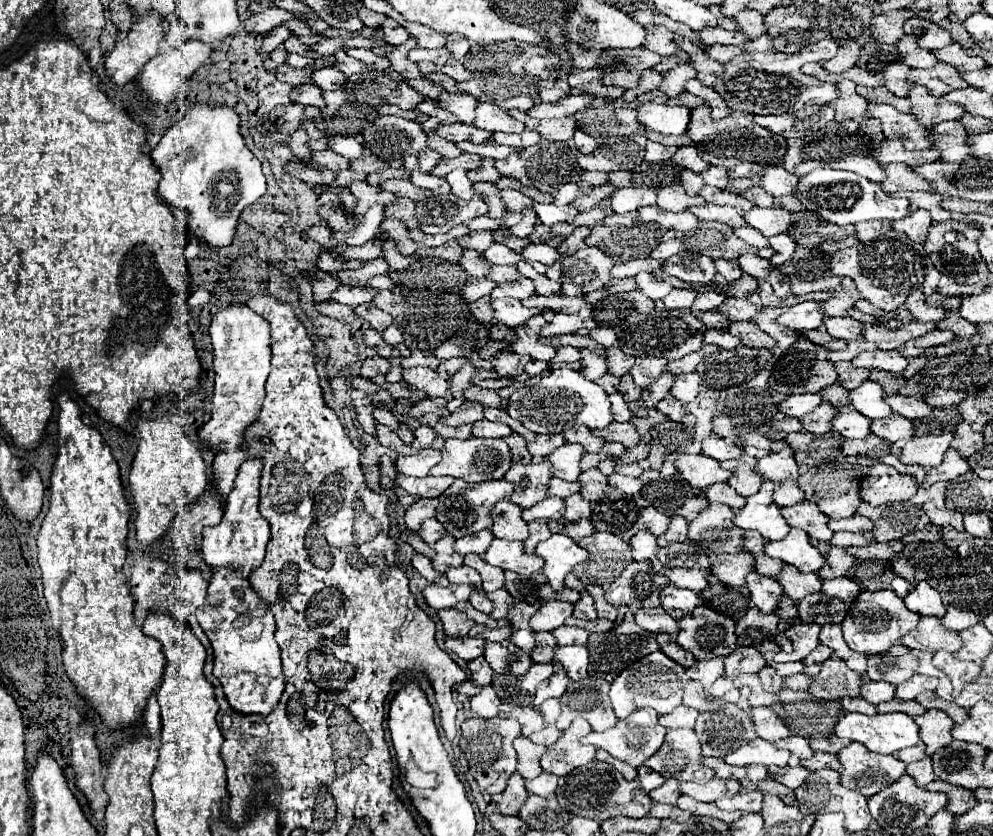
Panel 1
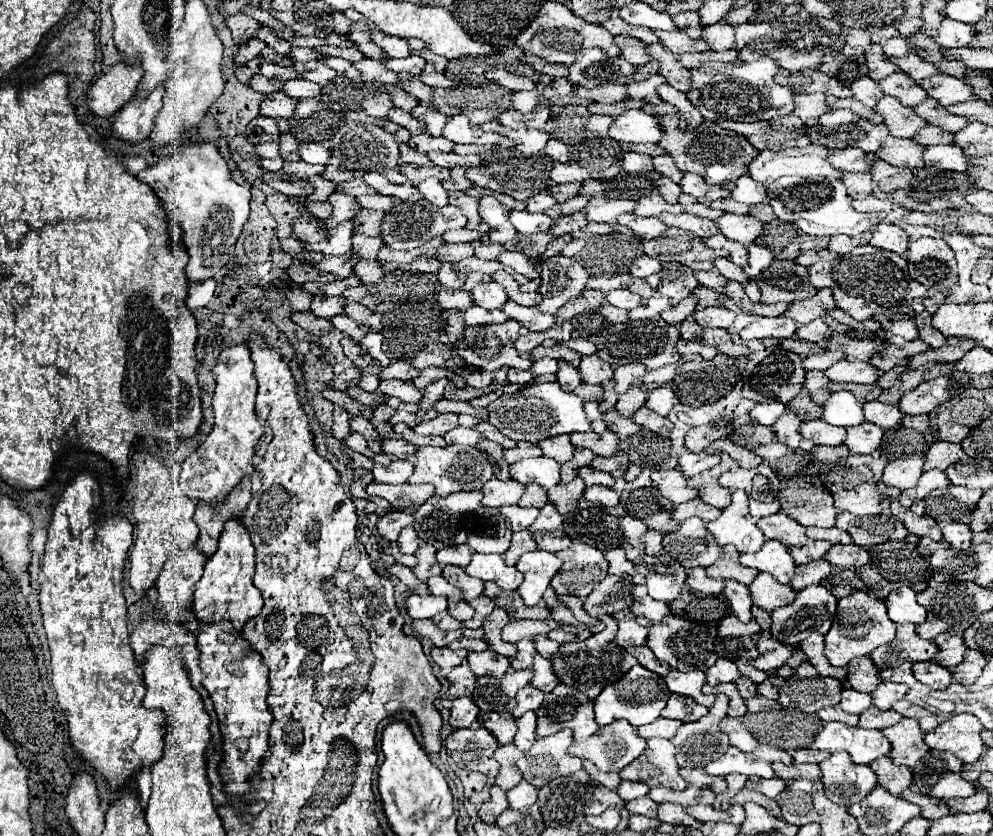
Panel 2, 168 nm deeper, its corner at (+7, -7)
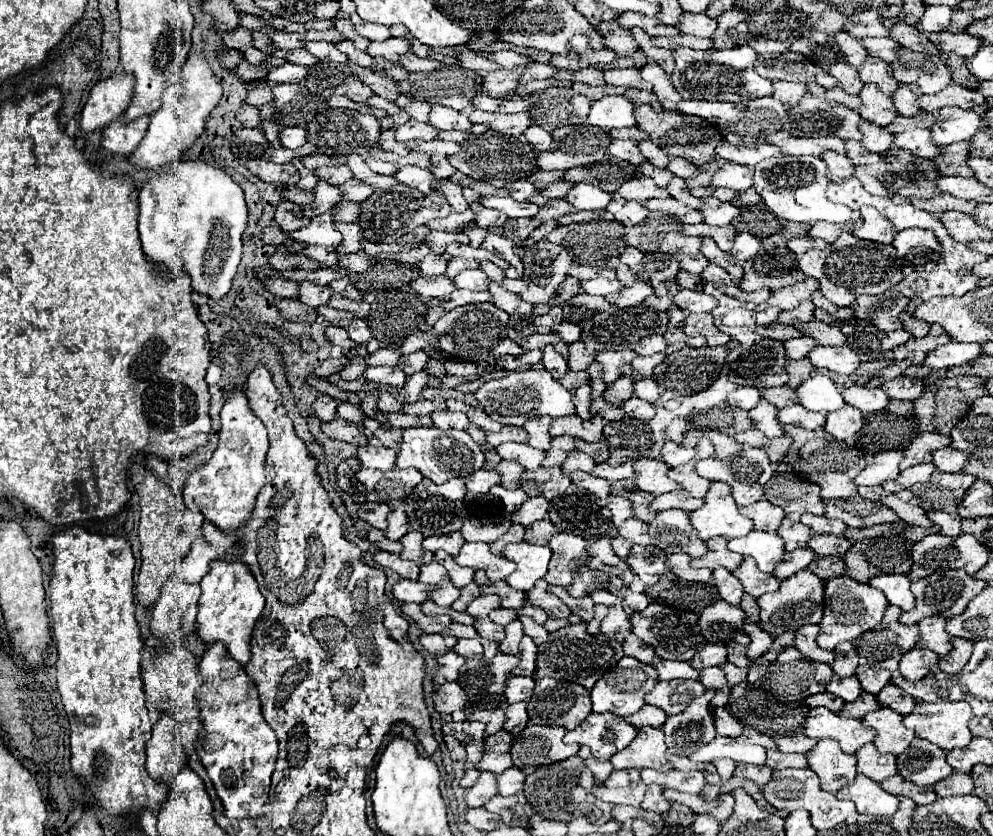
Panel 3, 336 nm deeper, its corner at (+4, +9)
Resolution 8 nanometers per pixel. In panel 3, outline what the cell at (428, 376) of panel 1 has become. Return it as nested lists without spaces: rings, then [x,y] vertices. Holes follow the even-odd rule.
[[[370,366],[364,370],[362,374],[366,380],[370,382],[378,382],[378,384],[390,384],[396,388],[402,388],[406,384],[406,374],[398,368],[398,366]]]

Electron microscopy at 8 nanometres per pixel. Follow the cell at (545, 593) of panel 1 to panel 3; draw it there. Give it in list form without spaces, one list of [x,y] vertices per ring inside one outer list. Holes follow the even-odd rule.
[[[506,580],[496,582],[494,594],[500,596],[500,606],[502,608],[522,608],[522,606],[526,606],[526,594],[508,586]]]

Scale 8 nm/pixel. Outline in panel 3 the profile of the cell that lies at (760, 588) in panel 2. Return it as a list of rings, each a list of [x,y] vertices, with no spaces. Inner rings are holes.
[[[744,558],[744,562],[734,570],[734,576],[744,584],[744,592],[758,598],[766,592],[776,592],[780,588],[780,580],[774,574],[762,572],[754,558]]]

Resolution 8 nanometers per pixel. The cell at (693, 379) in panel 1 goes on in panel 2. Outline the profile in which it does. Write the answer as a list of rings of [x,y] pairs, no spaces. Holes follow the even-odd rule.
[[[659,386],[655,390],[649,392],[649,398],[645,402],[647,408],[651,408],[653,412],[657,412],[659,416],[667,416],[667,412],[677,404],[677,396],[673,392],[671,386]]]

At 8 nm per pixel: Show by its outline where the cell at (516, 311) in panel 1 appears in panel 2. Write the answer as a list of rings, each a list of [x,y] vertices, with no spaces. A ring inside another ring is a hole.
[[[479,306],[467,308],[463,314],[463,322],[467,326],[481,326],[481,324],[501,324],[507,320],[507,316],[501,310],[485,310]]]

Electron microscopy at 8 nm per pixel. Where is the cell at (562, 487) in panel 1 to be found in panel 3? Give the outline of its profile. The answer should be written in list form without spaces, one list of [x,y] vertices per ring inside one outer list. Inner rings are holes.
[[[506,462],[500,464],[486,464],[486,468],[494,468],[496,472],[502,472],[502,486],[504,488],[520,488],[522,486],[522,474],[526,468],[518,466],[518,462]]]

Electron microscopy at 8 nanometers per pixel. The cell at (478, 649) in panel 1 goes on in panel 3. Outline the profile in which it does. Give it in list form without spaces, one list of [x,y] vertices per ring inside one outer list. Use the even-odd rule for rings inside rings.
[[[424,634],[424,636],[420,638],[420,642],[422,642],[422,646],[424,646],[428,652],[432,652],[432,654],[446,654],[446,652],[450,652],[450,650],[456,646],[458,638],[454,638],[454,636],[444,636],[444,634]]]

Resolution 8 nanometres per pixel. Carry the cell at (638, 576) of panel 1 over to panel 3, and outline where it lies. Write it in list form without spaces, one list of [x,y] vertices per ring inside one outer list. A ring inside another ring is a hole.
[[[586,570],[580,576],[574,578],[572,586],[568,586],[568,594],[574,598],[584,598],[590,594],[590,590],[600,590],[600,588],[608,588],[610,576],[602,570]]]

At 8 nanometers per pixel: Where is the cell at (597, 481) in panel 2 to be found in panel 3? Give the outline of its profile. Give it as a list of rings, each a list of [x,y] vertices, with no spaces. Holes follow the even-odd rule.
[[[574,450],[574,452],[570,452],[570,456],[564,460],[564,464],[562,464],[562,470],[566,472],[566,474],[572,474],[572,472],[576,472],[576,470],[582,470],[582,472],[592,472],[596,468],[596,462],[588,456],[588,454],[584,454],[584,452],[580,452],[580,450]]]

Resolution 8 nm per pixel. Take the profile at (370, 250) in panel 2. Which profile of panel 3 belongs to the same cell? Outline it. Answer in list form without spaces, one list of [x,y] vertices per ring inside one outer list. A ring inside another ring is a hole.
[[[338,222],[336,228],[342,232],[342,244],[336,248],[340,254],[350,254],[350,252],[358,252],[362,250],[362,228],[360,224],[344,224]]]

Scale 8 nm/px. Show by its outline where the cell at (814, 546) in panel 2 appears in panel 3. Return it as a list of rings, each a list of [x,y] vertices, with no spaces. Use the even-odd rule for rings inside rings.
[[[786,518],[776,532],[784,538],[788,552],[796,550],[796,548],[804,548],[808,544],[808,540],[812,538],[812,534],[814,534],[810,528],[806,528],[798,520],[790,520],[790,518]]]

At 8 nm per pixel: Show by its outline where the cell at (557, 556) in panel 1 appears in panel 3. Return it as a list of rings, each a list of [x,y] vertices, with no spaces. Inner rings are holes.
[[[516,542],[504,548],[504,556],[516,562],[516,570],[506,578],[512,588],[528,592],[532,590],[538,578],[546,576],[548,562],[552,558],[552,550],[546,544],[530,544],[530,542]]]

